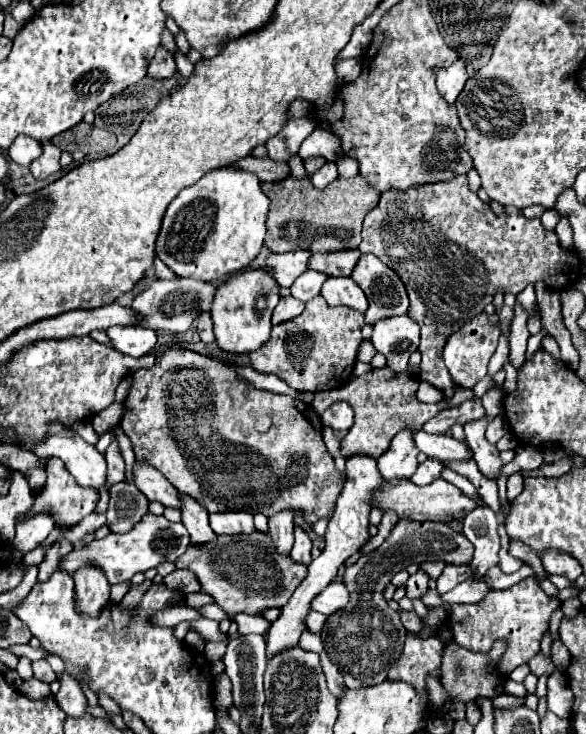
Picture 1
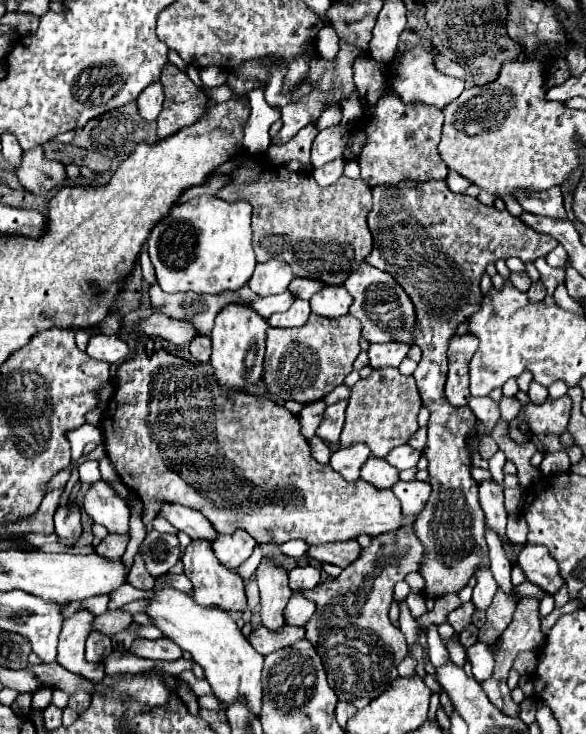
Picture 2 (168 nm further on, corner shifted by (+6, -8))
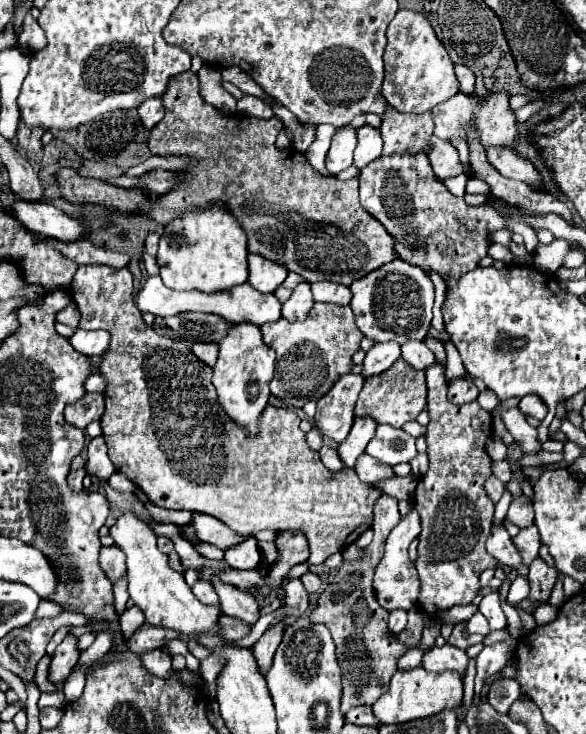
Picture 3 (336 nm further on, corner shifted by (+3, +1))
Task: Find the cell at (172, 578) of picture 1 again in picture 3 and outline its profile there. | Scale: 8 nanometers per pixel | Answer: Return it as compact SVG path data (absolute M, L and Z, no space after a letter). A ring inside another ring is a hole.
M214 576L214 580L210 580L210 582L220 598L220 606L222 606L224 614L236 616L250 624L254 624L260 618L258 616L260 608L250 592L242 592L240 588L234 588L232 584L224 584L222 580L218 580L218 576Z

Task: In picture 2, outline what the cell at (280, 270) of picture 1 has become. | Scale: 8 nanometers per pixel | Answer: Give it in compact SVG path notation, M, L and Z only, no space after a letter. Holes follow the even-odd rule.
M271 259L267 263L257 263L253 277L249 279L249 287L253 293L267 297L287 291L287 285L291 283L291 267L283 261Z

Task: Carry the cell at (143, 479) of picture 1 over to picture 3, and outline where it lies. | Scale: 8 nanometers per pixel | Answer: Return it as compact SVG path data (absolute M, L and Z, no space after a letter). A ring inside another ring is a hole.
M192 512L190 526L194 528L194 534L200 542L214 544L216 548L222 548L222 550L246 540L246 538L238 536L236 532L232 532L226 524L222 524L220 520L216 520L214 516L208 516L208 514Z

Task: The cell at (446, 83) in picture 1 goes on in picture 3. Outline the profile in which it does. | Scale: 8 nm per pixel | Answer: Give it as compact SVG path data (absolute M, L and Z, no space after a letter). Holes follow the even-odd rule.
M398 10L388 26L388 46L384 50L384 84L382 94L398 112L422 114L450 100L458 92L454 64L442 42L436 38L430 22L414 10Z

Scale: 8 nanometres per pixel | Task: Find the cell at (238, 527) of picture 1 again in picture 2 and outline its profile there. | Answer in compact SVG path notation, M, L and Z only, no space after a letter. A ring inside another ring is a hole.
M233 533L231 537L219 535L219 541L215 541L213 551L221 565L225 565L227 569L235 569L249 559L249 555L253 553L253 547L255 547L255 541L251 541L249 533Z

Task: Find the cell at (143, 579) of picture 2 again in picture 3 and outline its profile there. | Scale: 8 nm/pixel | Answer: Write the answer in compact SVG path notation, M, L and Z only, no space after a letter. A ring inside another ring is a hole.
M104 264L80 266L74 274L70 290L72 300L82 314L80 328L102 328L112 334L110 348L106 350L102 362L102 376L106 378L108 386L104 392L106 408L100 420L110 460L118 472L126 474L130 482L144 490L152 504L210 514L244 538L260 530L304 532L310 542L309 563L293 566L283 579L278 593L284 593L284 587L291 577L300 577L308 572L310 564L322 564L330 554L344 550L372 526L372 510L378 496L382 496L382 490L362 484L354 468L330 472L320 462L318 452L308 448L306 434L298 428L300 416L292 410L274 408L268 404L262 412L262 420L258 420L258 434L238 428L238 424L234 424L218 404L218 396L212 386L212 368L198 360L188 344L160 336L146 326L142 312L138 312L132 298L132 274L128 268L112 268Z

